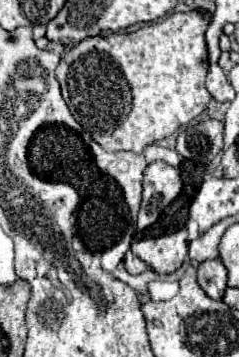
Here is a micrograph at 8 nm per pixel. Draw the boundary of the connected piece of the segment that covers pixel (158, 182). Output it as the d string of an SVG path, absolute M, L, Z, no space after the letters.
M154 161L144 169L142 175L142 205L136 229L142 231L150 227L164 207L168 207L180 193L182 181L178 169L170 167L164 161Z

